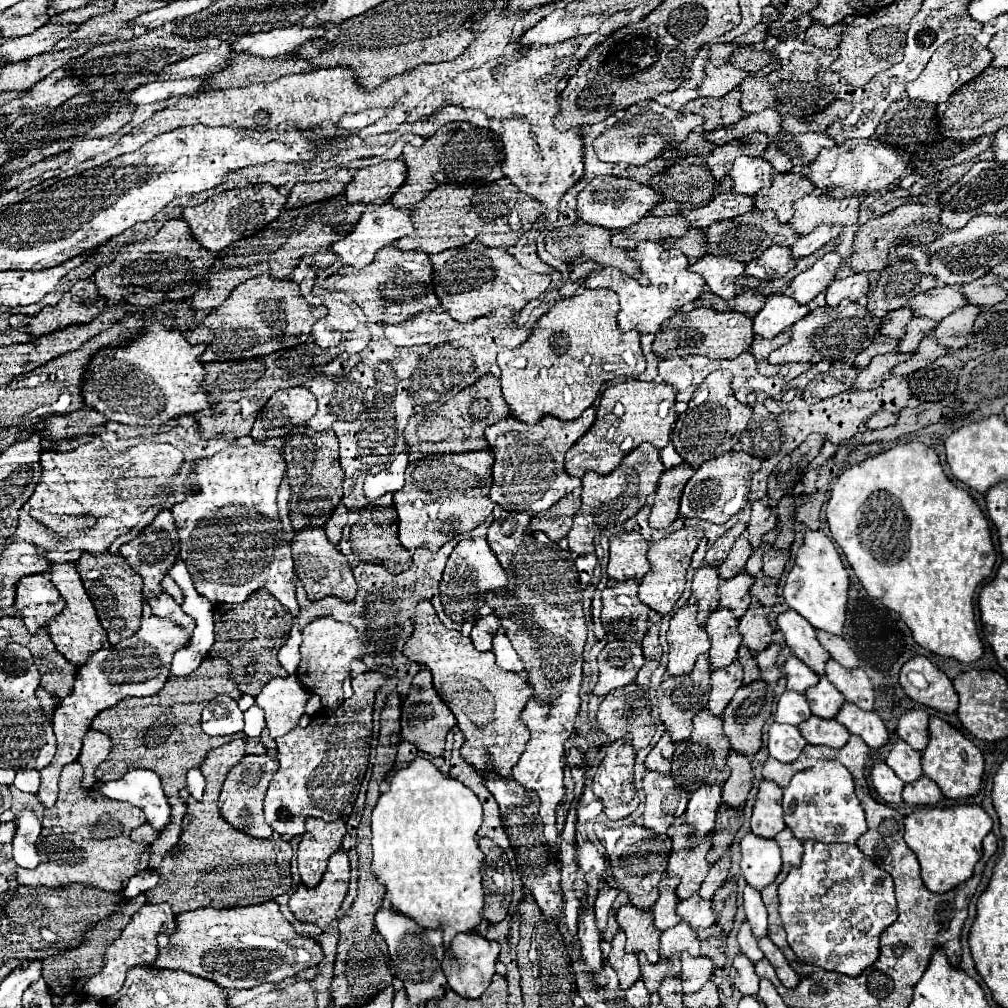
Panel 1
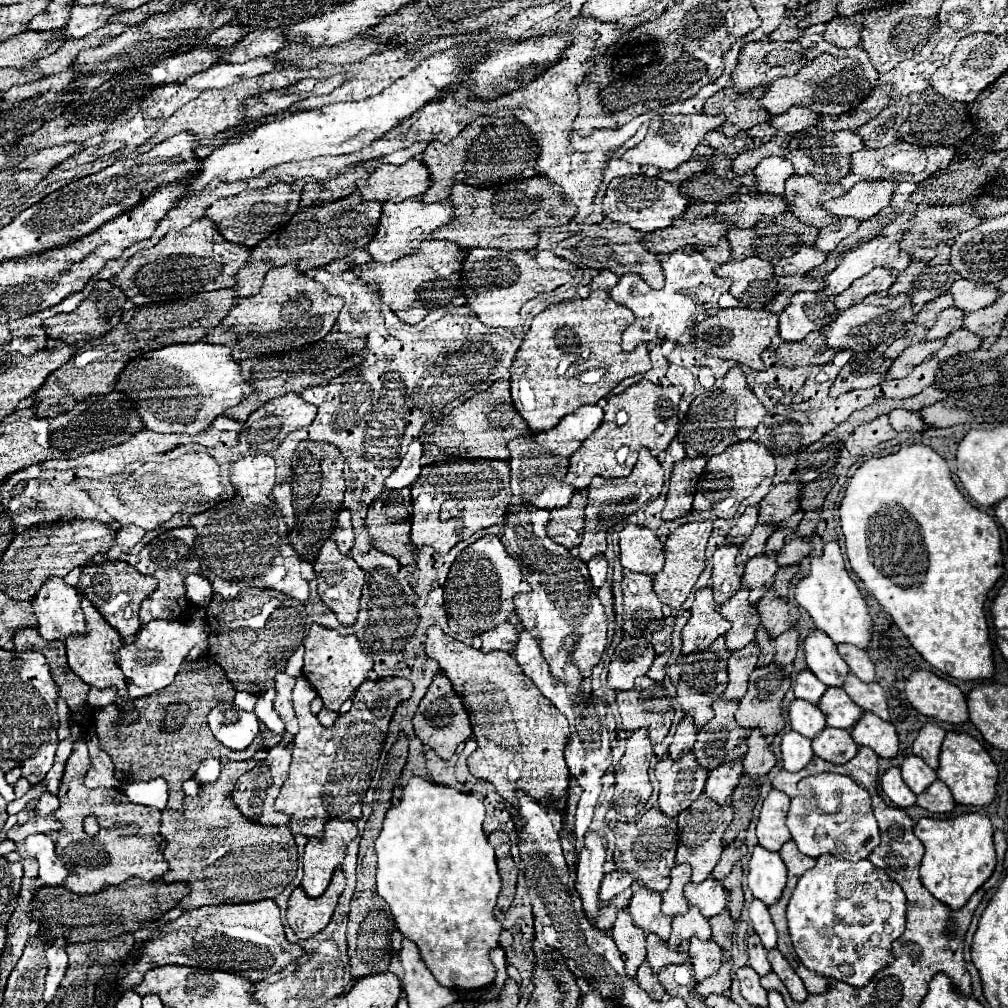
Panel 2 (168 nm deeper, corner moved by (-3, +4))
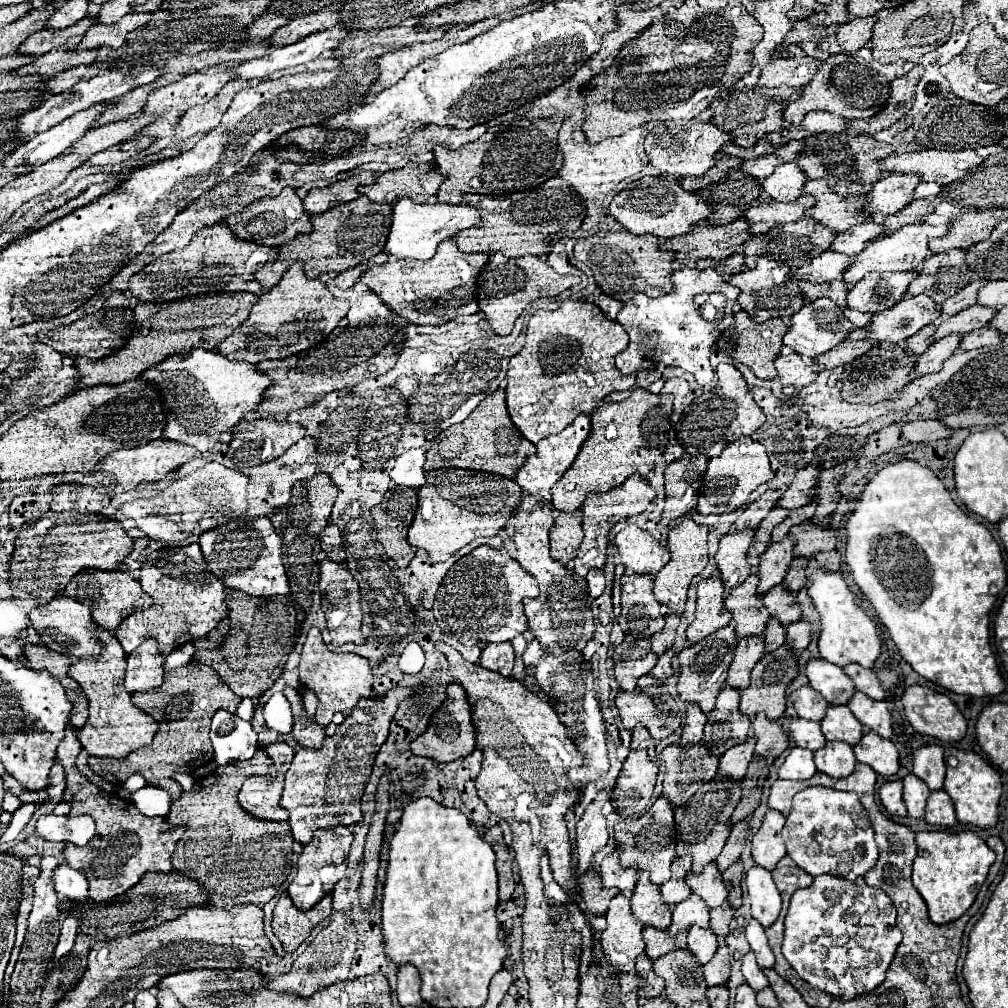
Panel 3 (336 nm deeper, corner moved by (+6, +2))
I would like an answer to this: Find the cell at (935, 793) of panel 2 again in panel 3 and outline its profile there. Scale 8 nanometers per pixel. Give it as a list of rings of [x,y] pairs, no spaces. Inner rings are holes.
[[[943,790],[931,792],[929,802],[927,802],[925,820],[933,826],[955,826],[957,824],[955,808],[953,808],[953,802],[947,792],[943,792]]]

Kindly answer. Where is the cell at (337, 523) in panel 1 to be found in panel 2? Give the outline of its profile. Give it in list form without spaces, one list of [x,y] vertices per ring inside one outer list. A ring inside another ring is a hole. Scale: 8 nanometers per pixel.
[[[348,526],[348,528],[336,528],[334,530],[334,540],[336,540],[336,544],[338,544],[338,550],[342,552],[342,554],[348,554],[348,550],[352,548],[352,542],[354,542],[354,536],[352,536],[354,532],[352,532],[352,528]]]

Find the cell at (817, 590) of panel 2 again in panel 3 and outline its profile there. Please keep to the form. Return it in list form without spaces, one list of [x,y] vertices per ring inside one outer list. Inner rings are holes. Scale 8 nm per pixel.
[[[817,570],[811,578],[809,596],[815,608],[821,614],[821,636],[819,636],[819,654],[823,660],[845,668],[847,664],[861,664],[863,668],[873,668],[875,660],[881,654],[881,640],[877,636],[875,622],[857,606],[853,592],[847,588],[841,574]]]

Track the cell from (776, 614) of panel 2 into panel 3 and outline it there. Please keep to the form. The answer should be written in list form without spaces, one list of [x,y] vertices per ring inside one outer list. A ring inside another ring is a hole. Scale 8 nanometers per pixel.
[[[783,584],[773,586],[769,592],[765,592],[763,602],[771,616],[779,618],[781,624],[791,624],[801,618],[801,604],[797,602],[795,594],[789,592]]]

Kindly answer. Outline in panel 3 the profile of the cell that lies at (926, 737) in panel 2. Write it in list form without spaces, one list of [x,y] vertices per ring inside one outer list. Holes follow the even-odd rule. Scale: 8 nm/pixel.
[[[923,746],[913,754],[913,774],[919,776],[929,790],[943,790],[945,758],[941,746]]]

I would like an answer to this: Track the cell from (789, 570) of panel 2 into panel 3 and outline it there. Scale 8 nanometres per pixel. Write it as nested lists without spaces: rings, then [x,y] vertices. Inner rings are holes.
[[[795,558],[793,560],[789,574],[785,576],[785,582],[783,582],[791,592],[797,594],[807,584],[807,574],[805,574],[807,566],[809,566],[809,558]]]

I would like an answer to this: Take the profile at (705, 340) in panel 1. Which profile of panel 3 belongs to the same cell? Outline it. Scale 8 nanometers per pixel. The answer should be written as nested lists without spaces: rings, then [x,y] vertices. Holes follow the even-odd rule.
[[[737,312],[735,314],[735,322],[737,322],[735,328],[729,328],[719,338],[717,350],[721,350],[727,356],[731,356],[731,358],[747,364],[759,378],[763,378],[763,380],[775,380],[777,378],[777,370],[775,370],[773,362],[775,362],[775,358],[781,352],[783,336],[787,334],[789,324],[783,324],[783,320],[769,320],[769,322],[757,324],[757,322],[753,322],[753,318],[747,312]]]

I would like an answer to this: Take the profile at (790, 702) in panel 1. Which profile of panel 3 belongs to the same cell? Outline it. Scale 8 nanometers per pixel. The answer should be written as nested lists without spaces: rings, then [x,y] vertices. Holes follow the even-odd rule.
[[[795,718],[795,720],[791,722],[791,726],[789,726],[789,736],[791,736],[791,740],[793,740],[797,746],[807,748],[807,750],[813,750],[813,752],[821,750],[821,748],[827,744],[827,740],[825,740],[825,736],[823,736],[819,724],[815,724],[815,722],[811,722],[811,720],[803,720],[803,718]]]

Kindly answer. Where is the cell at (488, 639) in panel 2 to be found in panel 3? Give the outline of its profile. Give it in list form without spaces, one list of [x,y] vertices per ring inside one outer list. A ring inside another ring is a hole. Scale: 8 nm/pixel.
[[[503,642],[503,644],[489,644],[483,652],[481,652],[481,666],[493,672],[499,672],[501,676],[511,678],[511,668],[515,662],[515,654],[513,654],[513,646],[511,642]]]

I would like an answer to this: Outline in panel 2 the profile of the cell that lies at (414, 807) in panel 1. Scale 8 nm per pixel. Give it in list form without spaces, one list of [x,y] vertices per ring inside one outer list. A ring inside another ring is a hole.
[[[412,776],[404,786],[398,804],[386,812],[382,832],[374,842],[376,848],[376,886],[378,894],[388,902],[398,930],[416,942],[424,962],[434,978],[446,988],[474,990],[490,986],[494,966],[488,960],[490,948],[498,946],[500,922],[494,918],[496,896],[500,892],[500,876],[496,868],[494,848],[482,830],[484,804],[476,794],[458,792],[456,788],[434,784],[420,776]]]

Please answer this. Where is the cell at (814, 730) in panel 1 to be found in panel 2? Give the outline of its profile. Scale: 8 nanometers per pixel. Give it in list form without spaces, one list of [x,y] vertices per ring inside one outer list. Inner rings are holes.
[[[824,726],[822,732],[812,740],[812,750],[816,756],[828,762],[844,764],[858,752],[858,746],[848,730]]]

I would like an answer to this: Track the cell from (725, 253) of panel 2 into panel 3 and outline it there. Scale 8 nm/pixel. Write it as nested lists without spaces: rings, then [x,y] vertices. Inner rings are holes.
[[[735,254],[735,256],[729,256],[727,260],[721,260],[721,262],[717,262],[717,266],[715,266],[715,270],[719,272],[719,274],[727,274],[727,276],[733,276],[733,274],[737,274],[737,272],[743,272],[743,256],[741,254]]]

